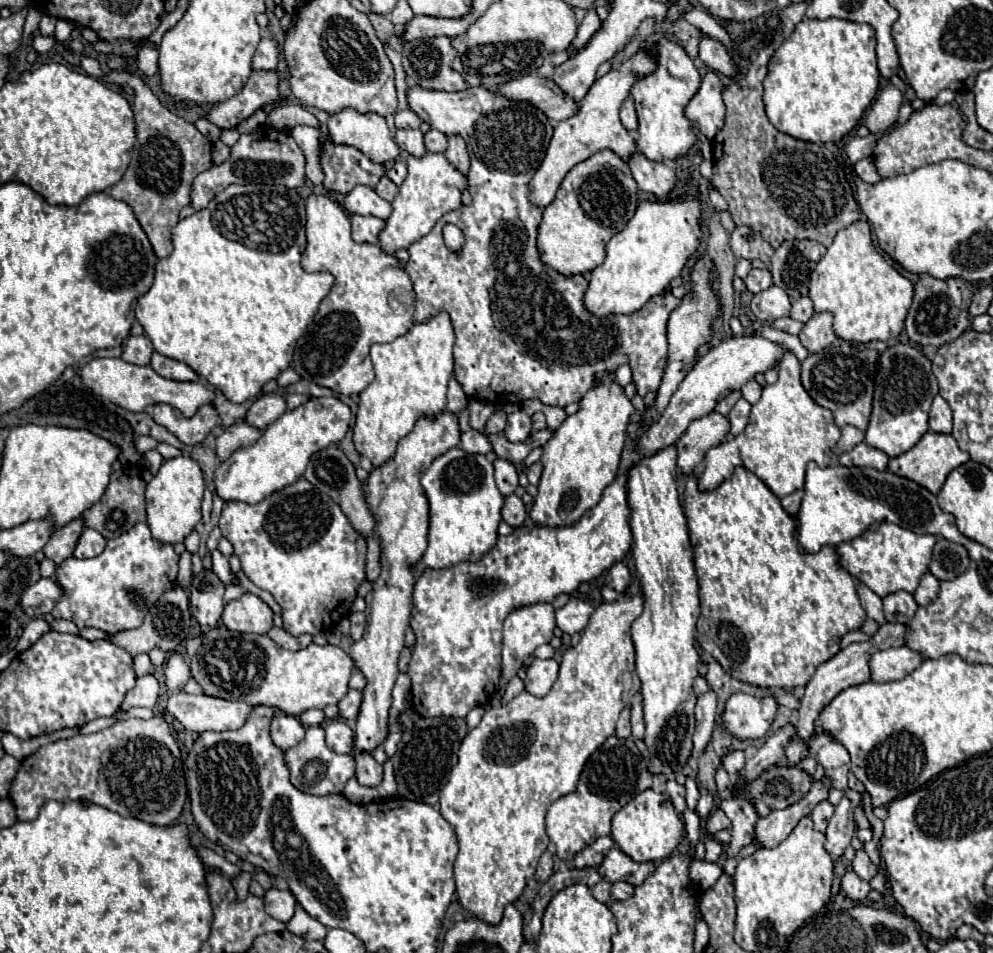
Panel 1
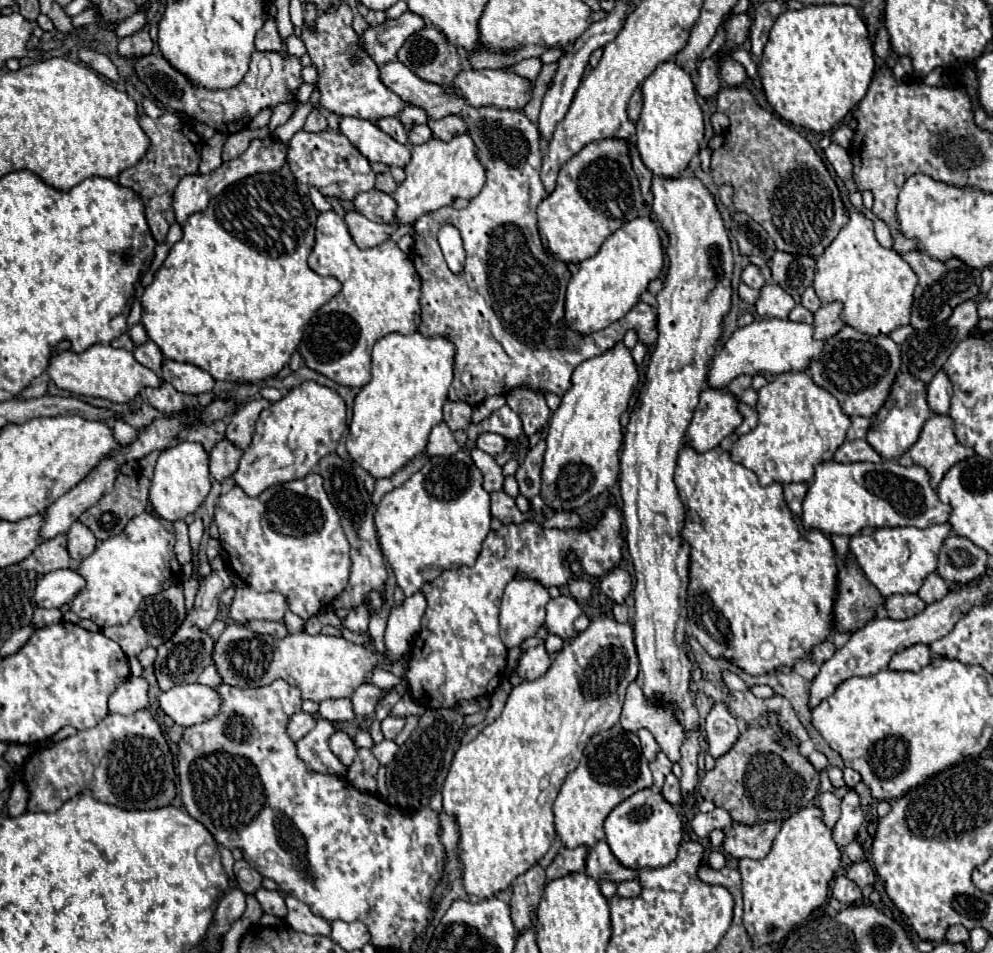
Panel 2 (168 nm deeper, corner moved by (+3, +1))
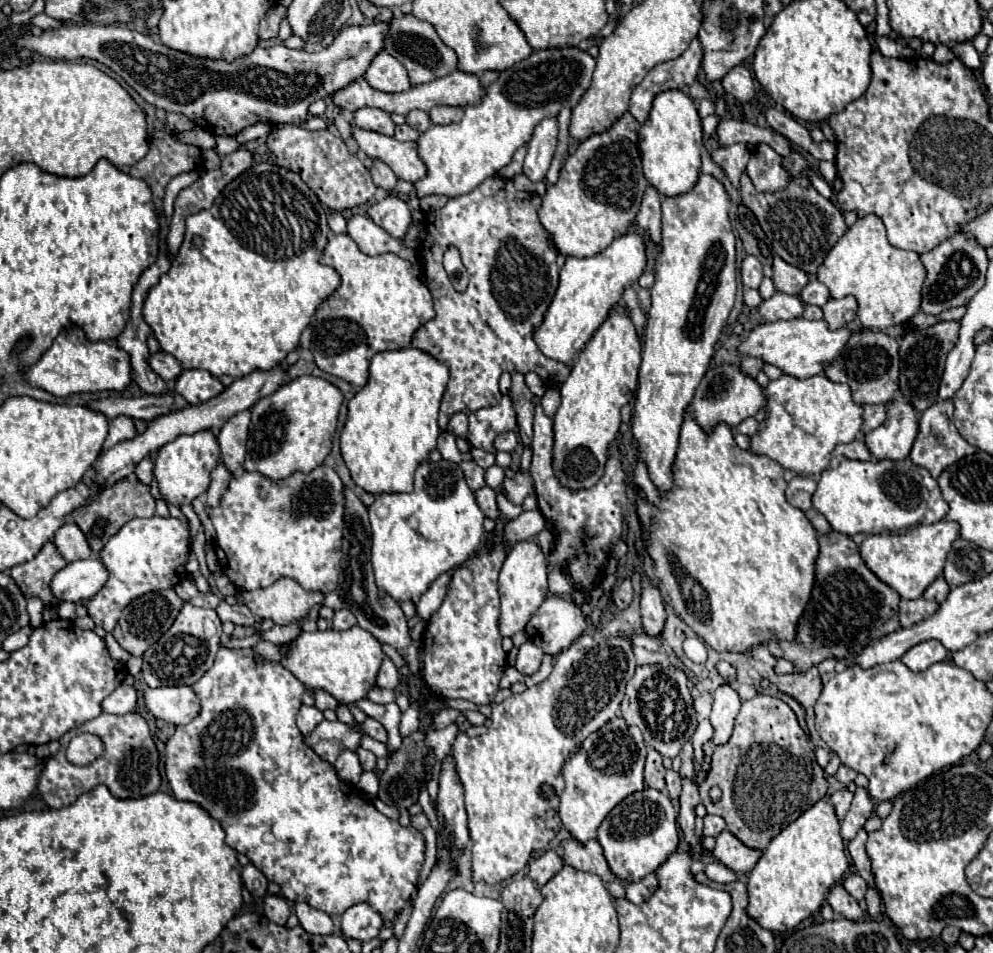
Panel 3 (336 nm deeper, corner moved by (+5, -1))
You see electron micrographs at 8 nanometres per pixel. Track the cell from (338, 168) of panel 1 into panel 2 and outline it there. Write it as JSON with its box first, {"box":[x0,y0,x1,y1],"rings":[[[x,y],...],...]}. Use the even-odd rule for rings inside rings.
{"box":[287,130,375,202],"rings":[[[299,130],[287,144],[287,162],[301,184],[319,190],[325,198],[353,202],[355,194],[373,190],[375,186],[375,172],[371,170],[369,160],[361,156],[361,152],[341,132],[323,130],[309,134],[305,130]]]}

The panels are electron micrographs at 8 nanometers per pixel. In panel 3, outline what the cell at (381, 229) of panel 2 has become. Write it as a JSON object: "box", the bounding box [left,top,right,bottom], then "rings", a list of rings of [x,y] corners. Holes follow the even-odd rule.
{"box":[347,216,419,268],"rings":[[[351,216],[347,220],[347,234],[355,240],[359,250],[369,256],[393,252],[393,254],[409,260],[415,268],[419,268],[415,250],[403,248],[399,240],[395,240],[389,232],[385,232],[381,226],[377,226],[369,216]]]}

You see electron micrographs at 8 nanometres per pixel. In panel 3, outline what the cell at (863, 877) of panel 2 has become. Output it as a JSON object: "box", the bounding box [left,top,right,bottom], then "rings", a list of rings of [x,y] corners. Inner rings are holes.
{"box":[843,874,867,900],"rings":[[[849,874],[845,880],[843,880],[843,886],[845,890],[855,898],[855,900],[861,900],[867,892],[867,884],[865,880],[859,876],[859,874]]]}

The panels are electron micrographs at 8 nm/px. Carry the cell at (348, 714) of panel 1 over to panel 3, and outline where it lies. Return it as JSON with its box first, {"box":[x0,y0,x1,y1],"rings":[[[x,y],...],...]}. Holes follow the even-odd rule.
{"box":[367,686,395,704],"rings":[[[373,686],[373,688],[369,688],[369,692],[367,692],[367,700],[375,702],[375,704],[389,704],[389,702],[395,700],[395,694],[393,694],[393,690],[385,690],[385,688]]]}

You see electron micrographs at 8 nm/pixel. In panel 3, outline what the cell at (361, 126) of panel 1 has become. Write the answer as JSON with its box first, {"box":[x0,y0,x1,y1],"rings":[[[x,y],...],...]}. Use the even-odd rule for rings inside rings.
{"box":[353,126,425,182],"rings":[[[353,126],[353,140],[371,160],[385,162],[397,178],[415,182],[425,176],[425,166],[417,156],[417,142],[399,142],[391,136],[361,130],[357,126]]]}

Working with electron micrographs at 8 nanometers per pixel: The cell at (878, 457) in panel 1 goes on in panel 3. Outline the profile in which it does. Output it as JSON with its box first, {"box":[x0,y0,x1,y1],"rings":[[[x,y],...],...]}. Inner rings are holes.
{"box":[831,438,871,468],"rings":[[[855,438],[849,444],[839,444],[833,450],[833,454],[831,454],[831,466],[835,468],[845,458],[851,458],[851,460],[871,460],[871,452],[867,450],[863,438]]]}

